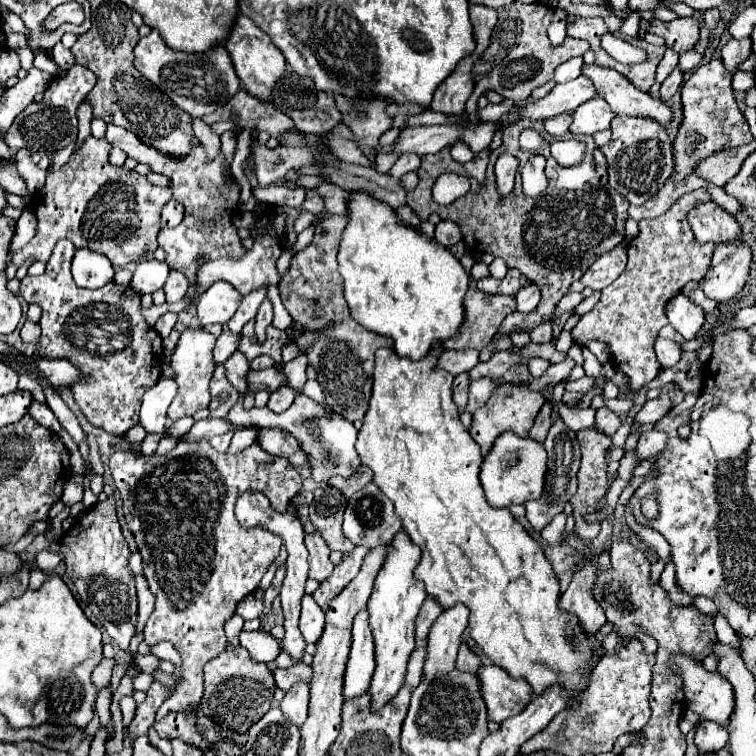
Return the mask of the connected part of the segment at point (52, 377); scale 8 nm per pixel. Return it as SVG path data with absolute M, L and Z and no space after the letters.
M35 359L35 367L49 379L49 383L59 391L61 387L71 387L73 381L79 379L77 367L73 367L67 359Z

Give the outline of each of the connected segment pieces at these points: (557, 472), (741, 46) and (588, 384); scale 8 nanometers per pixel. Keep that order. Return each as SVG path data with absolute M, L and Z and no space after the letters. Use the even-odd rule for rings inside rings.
M555 423L549 429L549 435L543 443L547 455L549 455L549 463L547 463L547 475L545 475L545 489L543 495L535 501L525 503L527 509L527 519L531 523L531 527L535 531L543 531L543 527L557 515L563 513L565 503L569 503L569 499L575 495L577 491L577 471L579 471L579 461L581 461L581 451L579 451L579 443L575 439L575 433L563 423Z
M731 39L727 41L727 45L721 49L721 55L723 55L723 65L727 71L731 73L737 73L739 65L751 55L751 39Z
M584 376L578 380L570 381L565 385L566 391L587 393L595 388L596 379Z

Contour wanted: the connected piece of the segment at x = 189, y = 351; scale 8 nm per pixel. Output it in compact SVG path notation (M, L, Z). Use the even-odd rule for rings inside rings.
M185 329L181 333L177 349L171 355L171 367L175 371L173 379L179 385L179 391L177 391L173 403L169 405L169 411L167 411L171 421L177 421L181 417L193 415L195 411L207 409L207 405L209 405L209 381L211 381L211 375L215 371L215 361L213 361L215 341L217 339L203 329Z

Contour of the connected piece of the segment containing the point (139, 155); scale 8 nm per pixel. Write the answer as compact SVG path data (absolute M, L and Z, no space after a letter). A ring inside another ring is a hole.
M117 125L107 127L105 139L109 139L113 147L123 149L137 163L143 163L151 171L165 175L169 179L169 189L173 191L173 199L185 207L185 217L177 227L161 229L159 247L167 253L165 259L167 265L175 271L181 271L189 279L187 295L189 299L193 299L193 295L197 295L197 271L203 263L221 257L241 259L247 251L241 243L237 227L233 225L233 215L239 211L241 185L237 181L229 181L223 153L219 153L213 161L209 161L207 151L197 137L193 137L191 151L187 157L173 157L163 151L157 151L155 147L149 147L137 135L133 135L133 131L127 131L125 127Z

